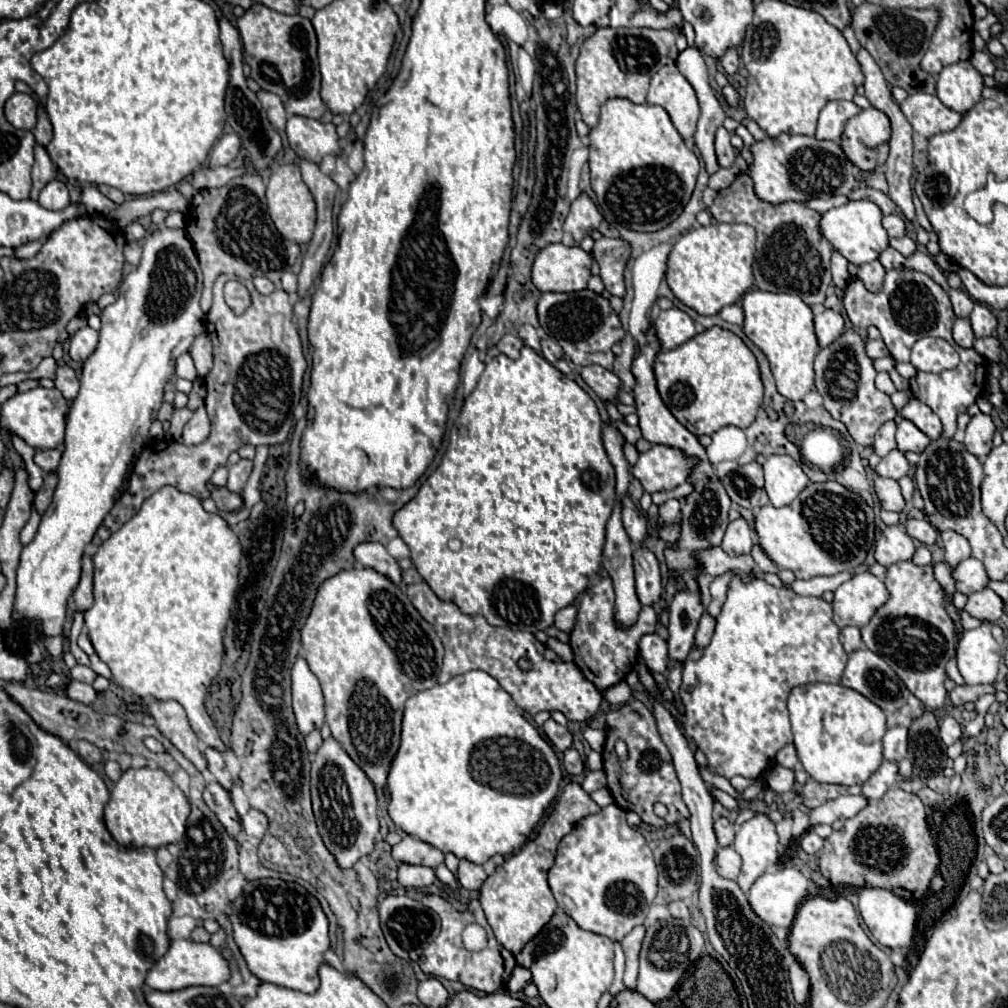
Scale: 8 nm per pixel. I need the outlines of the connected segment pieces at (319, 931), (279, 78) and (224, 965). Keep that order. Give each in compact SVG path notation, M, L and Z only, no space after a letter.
M283 879L249 881L243 895L233 901L229 917L235 943L255 977L303 993L315 993L319 989L317 969L325 963L323 955L331 947L329 921L317 897L303 885L287 883Z
M253 3L251 9L237 19L237 29L245 49L245 63L249 63L251 77L259 83L259 87L279 95L289 115L321 119L327 107L321 99L317 37L311 21L301 15L283 15L261 3Z
M177 939L177 941L171 941L167 955L161 957L155 963L155 967L149 971L145 983L157 991L179 991L191 985L217 987L225 983L229 977L231 977L229 961L221 955L217 947L213 947L211 943L197 943L193 939Z

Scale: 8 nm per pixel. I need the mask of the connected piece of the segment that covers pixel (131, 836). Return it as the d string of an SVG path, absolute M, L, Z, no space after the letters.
M155 767L127 769L111 791L105 807L105 825L113 839L123 847L163 847L177 843L185 835L189 817L189 801L185 793L171 781L171 777Z

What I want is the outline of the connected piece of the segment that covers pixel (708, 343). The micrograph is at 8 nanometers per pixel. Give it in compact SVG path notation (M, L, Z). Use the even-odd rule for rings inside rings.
M711 327L671 351L659 351L655 377L665 405L697 437L713 435L725 425L749 427L763 401L763 383L755 355L741 337L723 327Z

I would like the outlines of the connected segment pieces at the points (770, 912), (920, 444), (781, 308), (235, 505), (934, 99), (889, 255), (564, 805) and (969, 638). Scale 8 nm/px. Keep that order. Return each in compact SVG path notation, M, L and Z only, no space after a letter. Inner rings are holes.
M789 867L775 873L761 875L749 891L753 911L767 923L777 927L791 927L799 903L811 893L811 879L801 871Z
M901 419L901 423L897 425L897 449L923 453L927 445L929 445L929 437L921 433L909 419Z
M751 289L743 295L743 309L745 309L743 331L767 355L773 377L777 381L777 391L785 399L801 401L813 389L815 383L813 359L819 353L811 307L803 303L803 299L799 299L797 295Z
M211 487L211 499L221 513L233 513L243 507L243 497L239 493L229 491L227 487Z
M915 93L909 95L903 105L901 105L903 115L907 117L907 121L913 127L913 135L915 135L915 155L913 155L913 163L917 167L917 171L927 167L927 141L929 137L933 137L935 133L943 133L943 131L951 131L961 123L961 113L945 107L937 95L929 95L929 93Z
M887 247L887 251L883 251L883 255L879 255L879 261L883 263L885 269L901 269L905 265L905 257L895 251L893 247Z
M569 783L555 801L553 811L543 821L539 835L525 843L521 851L507 857L505 863L499 865L479 889L479 901L483 905L485 917L495 933L495 939L507 951L517 955L525 947L525 943L531 941L553 917L557 903L551 895L551 889L547 887L547 871L555 861L557 843L563 835L567 835L567 831L575 827L579 819L583 819L585 815L593 815L597 811L601 811L601 807L583 791L583 787L577 783Z
M985 623L977 629L965 631L957 647L957 667L967 685L993 683L1001 661L1001 647Z

